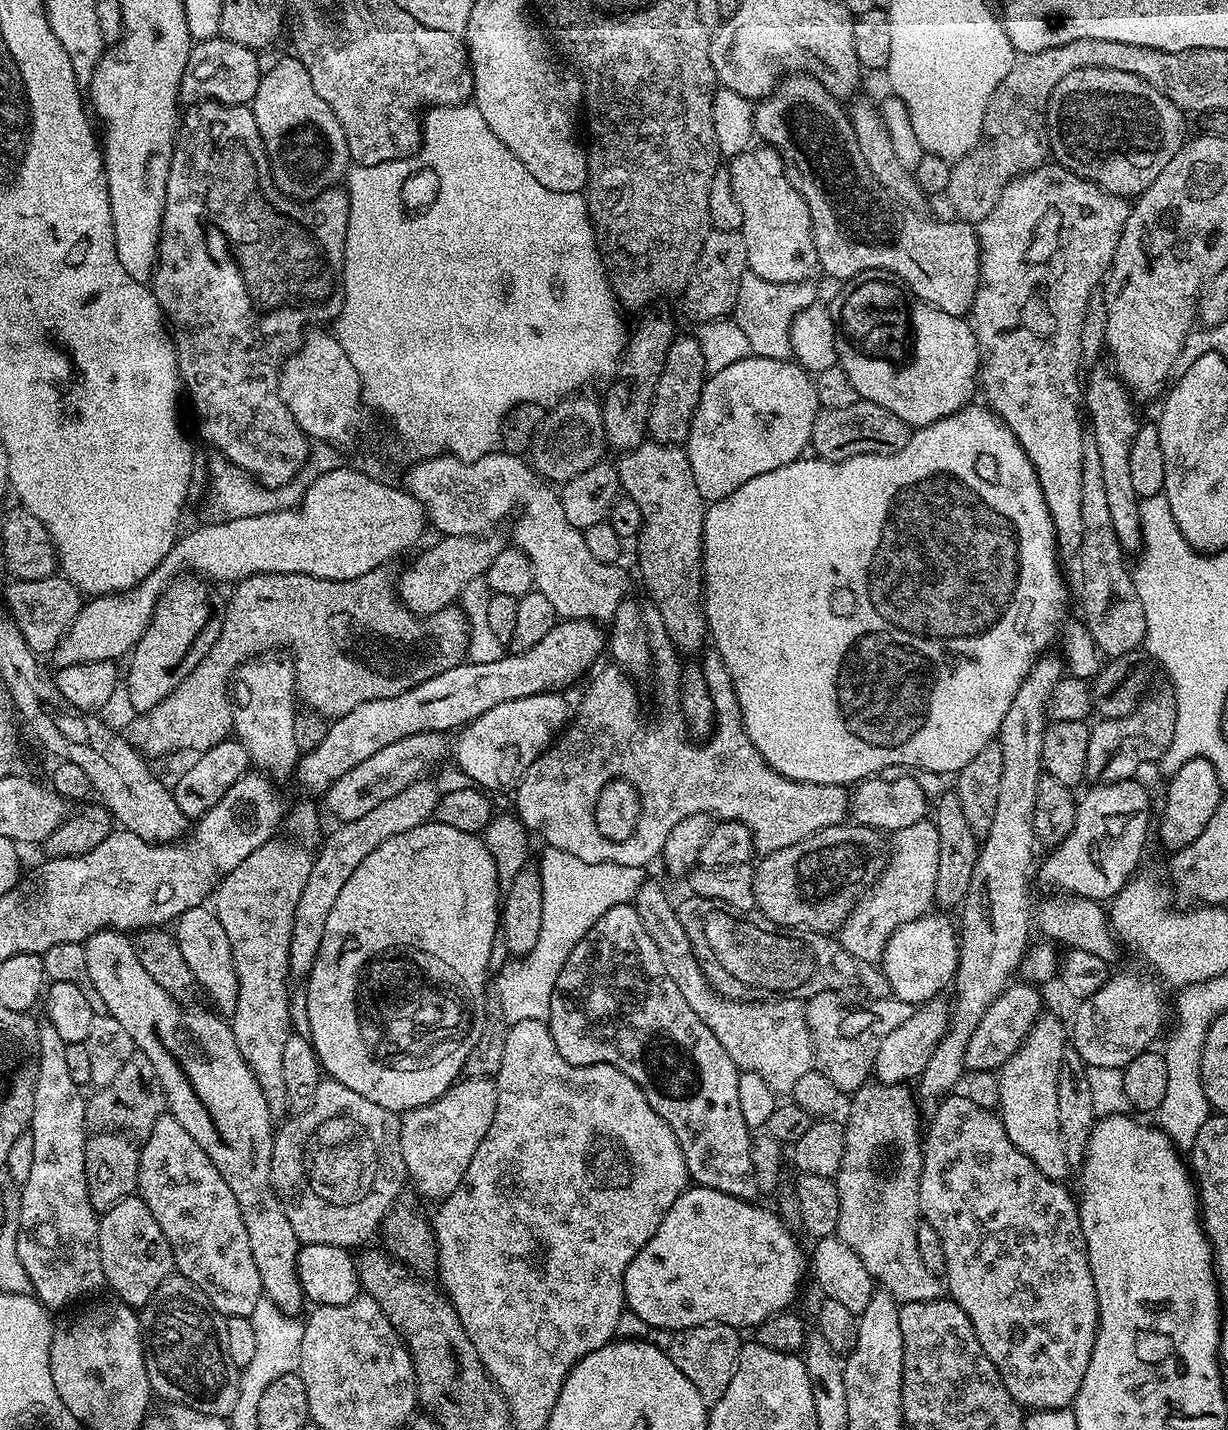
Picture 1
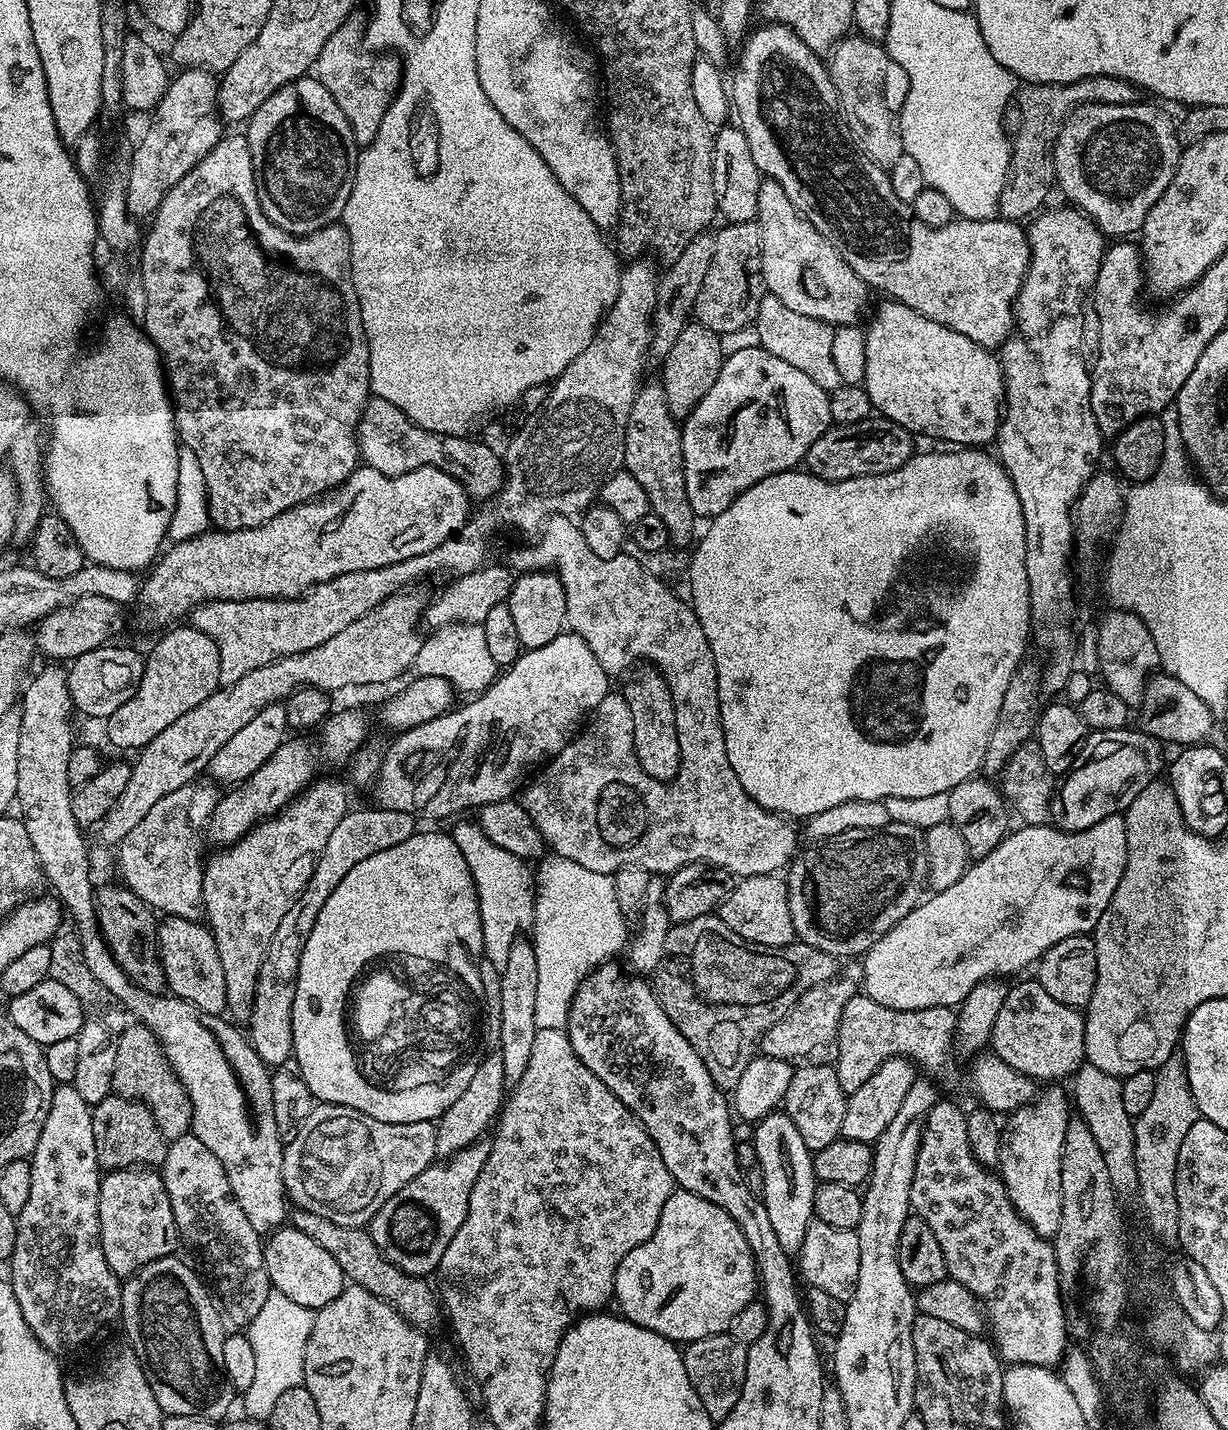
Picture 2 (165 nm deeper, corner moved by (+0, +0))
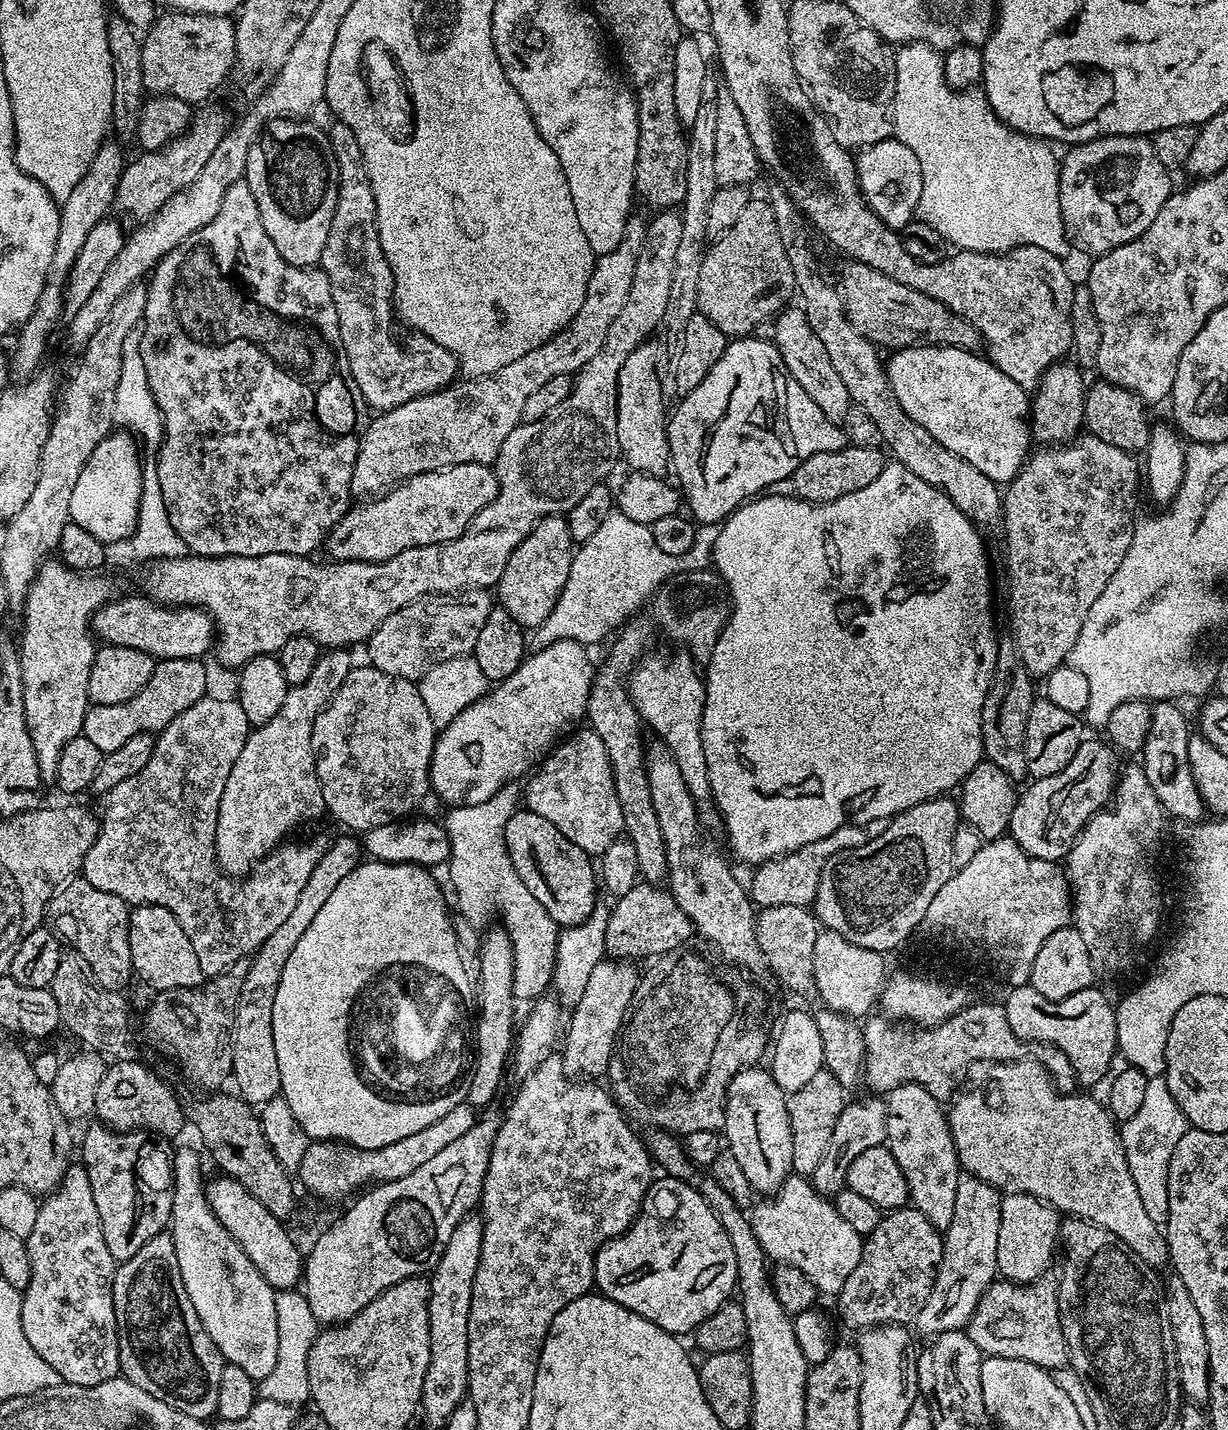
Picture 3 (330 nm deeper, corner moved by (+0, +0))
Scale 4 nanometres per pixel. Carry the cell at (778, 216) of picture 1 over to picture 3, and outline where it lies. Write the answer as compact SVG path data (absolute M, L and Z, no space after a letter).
M848 262L845 265L842 295L846 301L846 315L871 344L887 350L912 348L922 343L941 344L967 352L976 352L981 347L978 330L954 314L954 310L942 306L942 302L918 290L910 290L910 286L902 286L902 282L894 282L865 264Z

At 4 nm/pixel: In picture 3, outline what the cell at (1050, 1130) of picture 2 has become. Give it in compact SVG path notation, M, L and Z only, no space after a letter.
M1012 1192L1005 1195L1000 1202L1000 1221L998 1222L998 1262L997 1273L1014 1284L1032 1284L1041 1279L1044 1272L1052 1264L1052 1255L1058 1252L1058 1237L1062 1223L1061 1213L1051 1204L1039 1200L1037 1196L1029 1196L1027 1192Z

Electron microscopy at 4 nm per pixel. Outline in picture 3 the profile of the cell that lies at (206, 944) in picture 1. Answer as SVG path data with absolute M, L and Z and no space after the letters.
M137 904L128 917L130 926L130 958L132 970L152 987L152 990L174 990L175 988L199 988L206 977L202 966L198 966L198 954L186 938L186 930L178 926L178 918L157 904Z

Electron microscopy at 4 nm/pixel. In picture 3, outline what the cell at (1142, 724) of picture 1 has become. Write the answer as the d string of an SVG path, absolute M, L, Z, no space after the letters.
M1084 739L1082 746L1078 746L1078 754L1070 758L1062 771L1041 780L1032 780L1029 788L1017 795L1008 832L1011 839L1026 850L1026 854L1043 860L1063 861L1088 820L1101 808L1108 807L1116 790L1122 763L1117 749L1101 740Z

